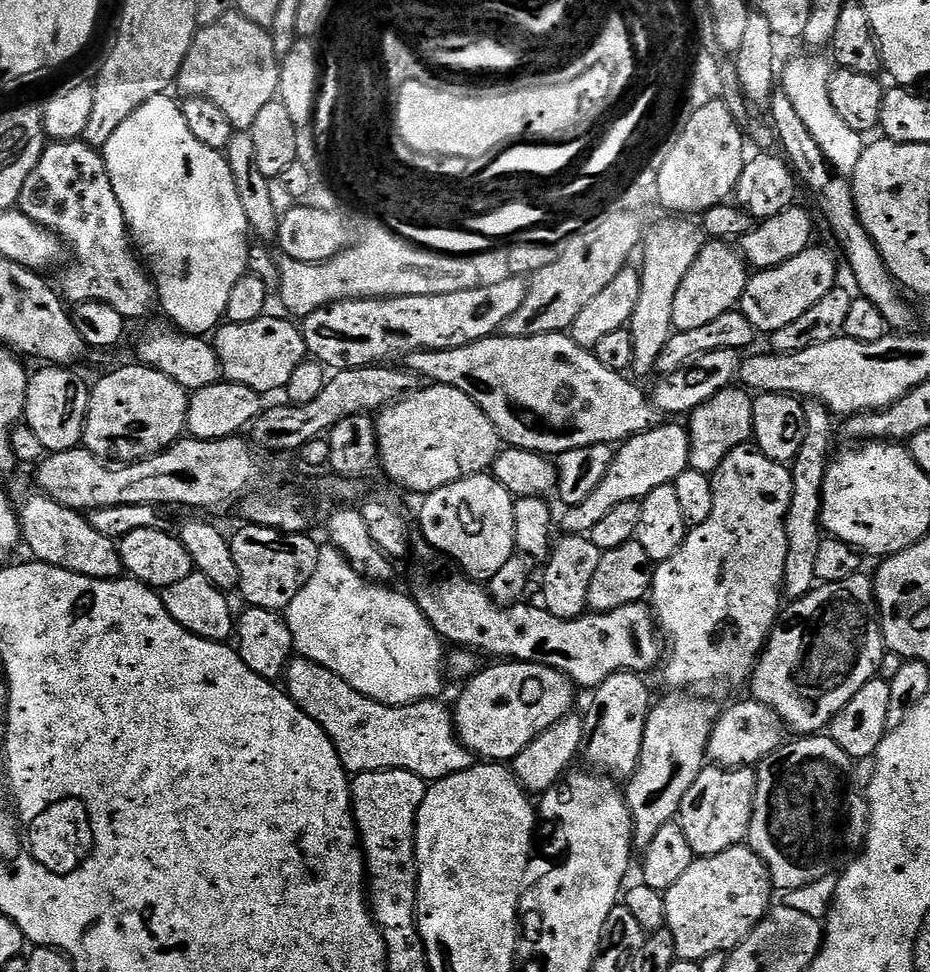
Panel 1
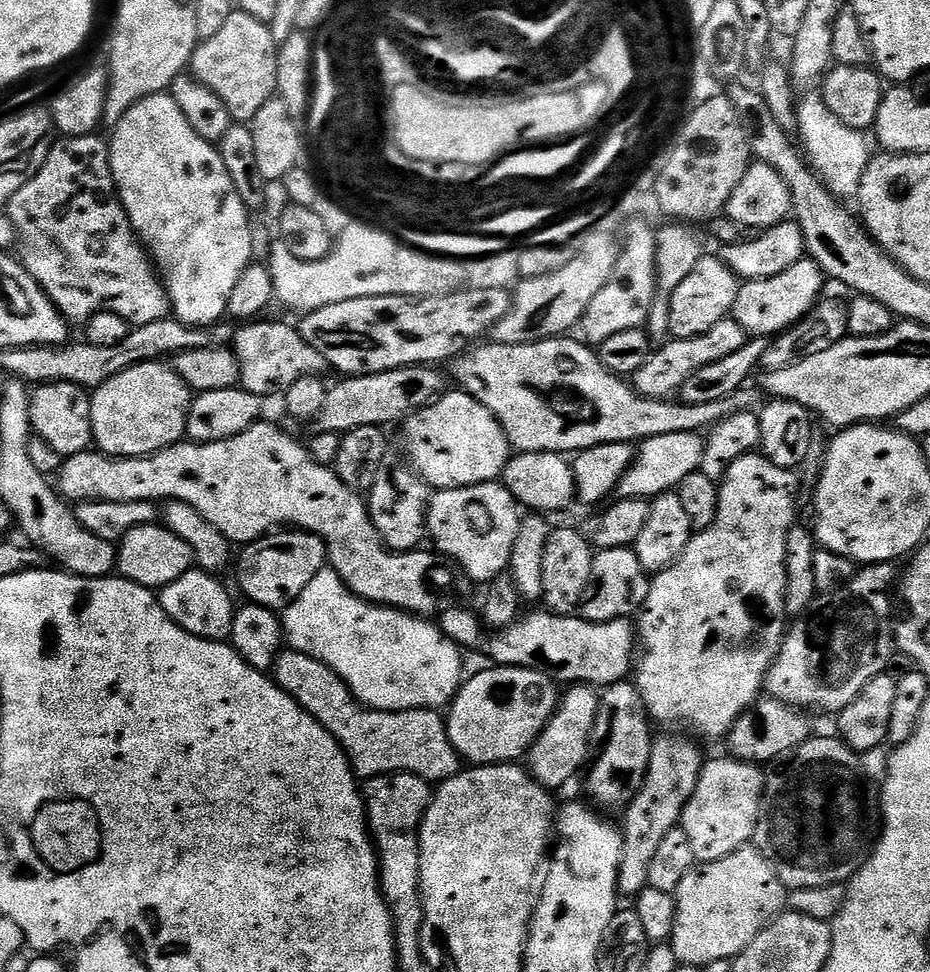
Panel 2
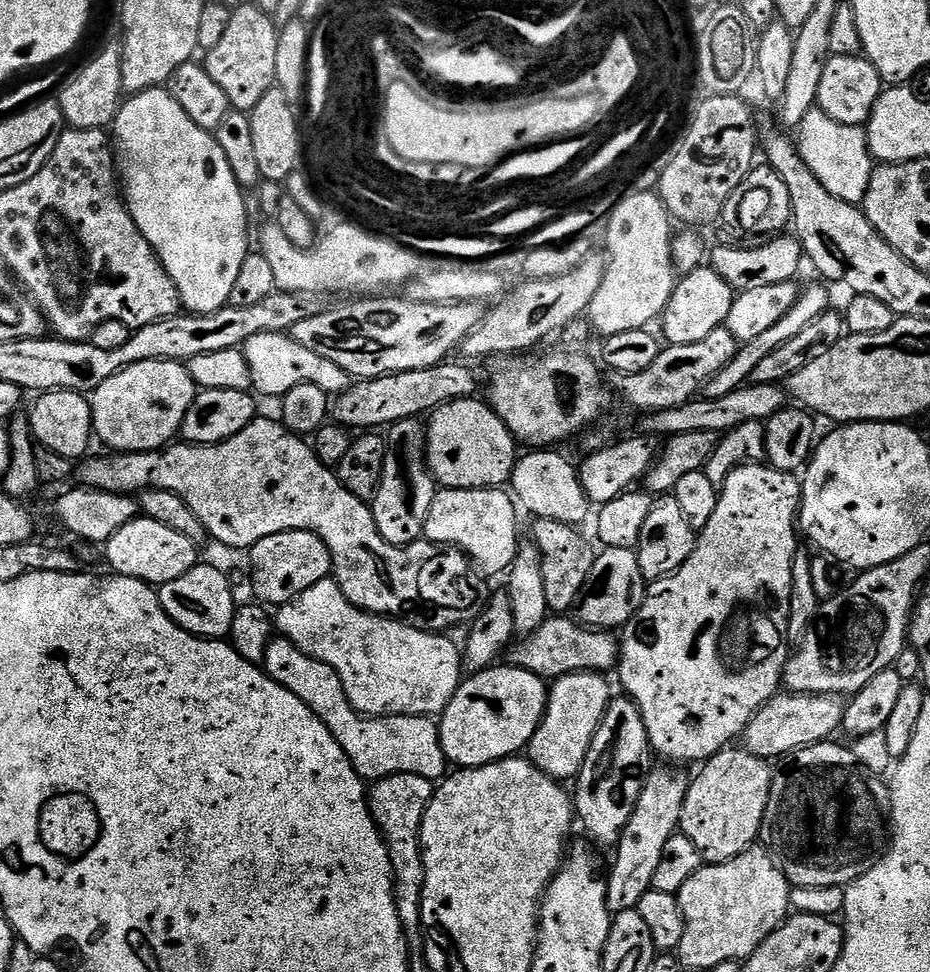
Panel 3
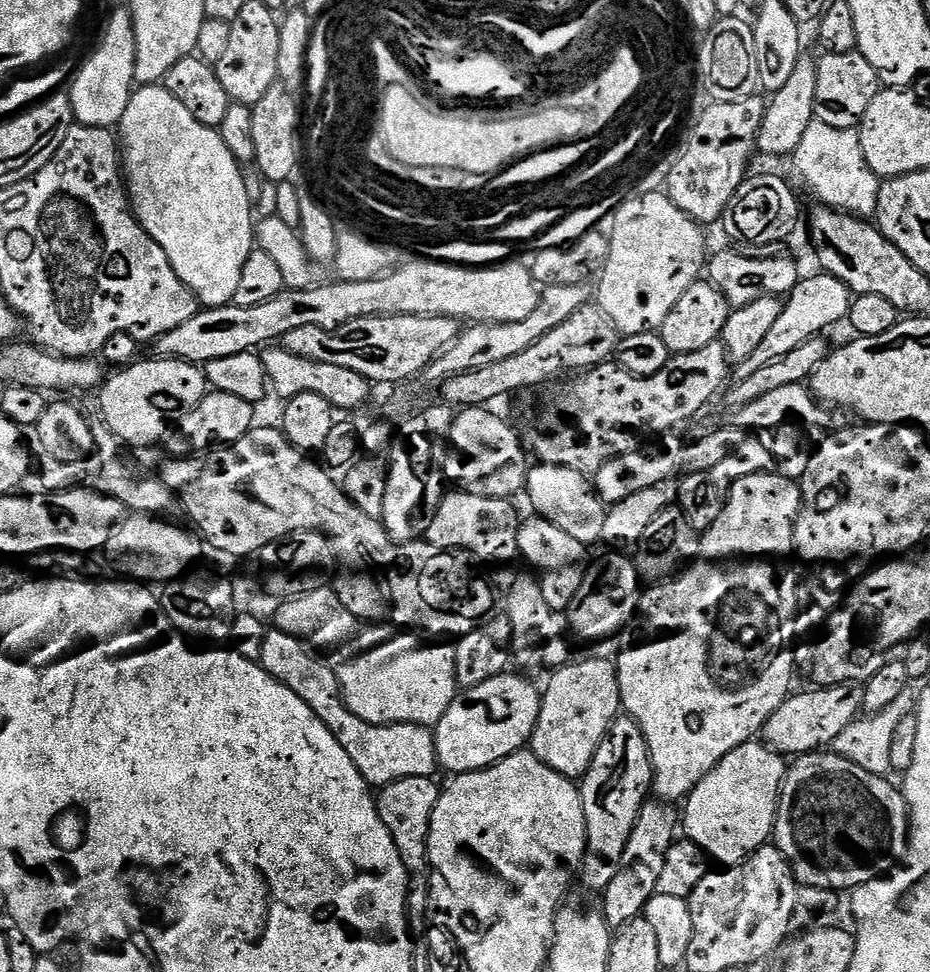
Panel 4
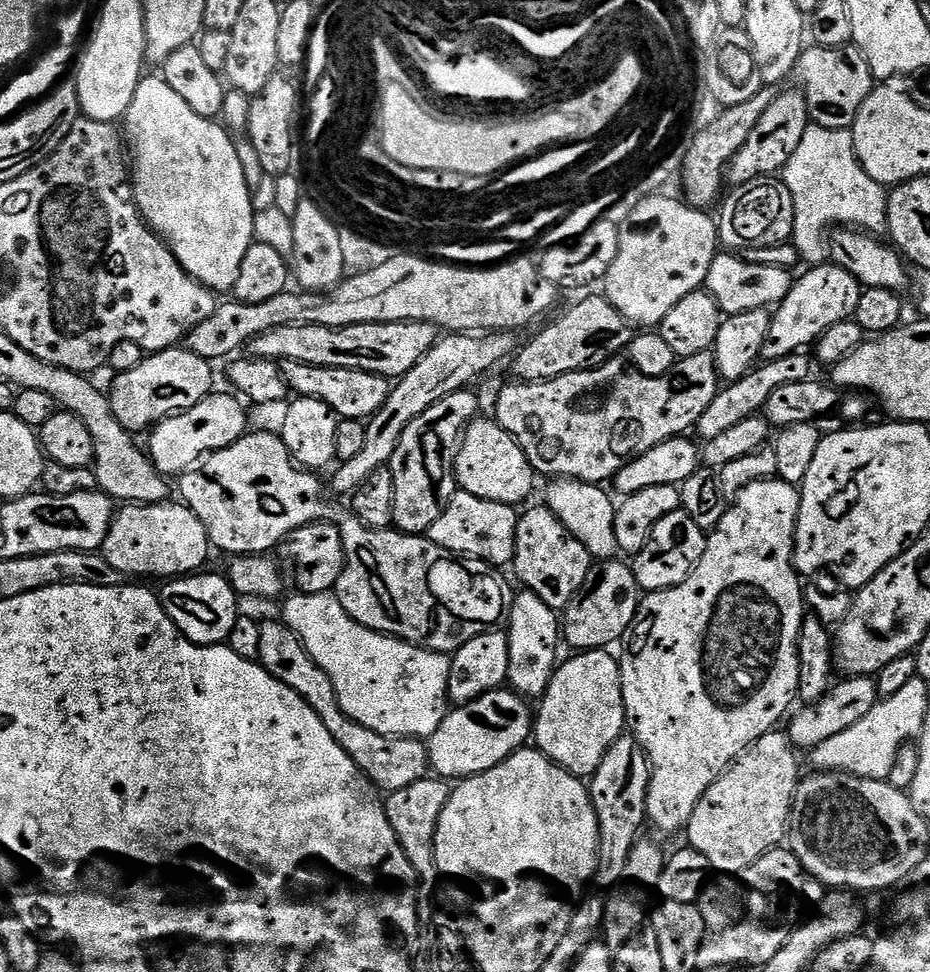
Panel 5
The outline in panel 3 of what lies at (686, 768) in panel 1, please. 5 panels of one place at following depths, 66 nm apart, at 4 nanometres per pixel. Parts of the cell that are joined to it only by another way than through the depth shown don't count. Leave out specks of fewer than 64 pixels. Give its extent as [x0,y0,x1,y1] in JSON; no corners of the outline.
[606,766,690,914]

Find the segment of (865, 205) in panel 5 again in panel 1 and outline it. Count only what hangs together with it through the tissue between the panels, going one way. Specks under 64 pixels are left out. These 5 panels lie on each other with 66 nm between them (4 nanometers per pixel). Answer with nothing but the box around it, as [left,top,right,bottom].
[782,55,866,177]

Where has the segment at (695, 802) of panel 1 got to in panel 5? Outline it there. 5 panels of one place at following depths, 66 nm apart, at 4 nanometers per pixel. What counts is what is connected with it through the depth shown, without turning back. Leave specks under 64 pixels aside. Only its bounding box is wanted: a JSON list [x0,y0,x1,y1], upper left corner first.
[686,731,802,874]

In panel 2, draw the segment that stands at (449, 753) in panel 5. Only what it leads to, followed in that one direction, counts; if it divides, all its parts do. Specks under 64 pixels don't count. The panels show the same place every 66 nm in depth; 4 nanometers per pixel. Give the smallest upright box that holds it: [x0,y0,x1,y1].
[446,666,561,766]

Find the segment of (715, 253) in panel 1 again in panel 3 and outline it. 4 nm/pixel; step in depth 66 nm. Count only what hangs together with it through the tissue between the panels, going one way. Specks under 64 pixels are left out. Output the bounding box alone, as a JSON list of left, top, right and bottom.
[662,266,734,346]

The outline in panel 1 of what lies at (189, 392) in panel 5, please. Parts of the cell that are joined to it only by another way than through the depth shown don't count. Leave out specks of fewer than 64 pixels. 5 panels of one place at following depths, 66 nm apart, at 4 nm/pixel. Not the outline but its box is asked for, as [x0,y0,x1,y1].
[83,362,189,462]

